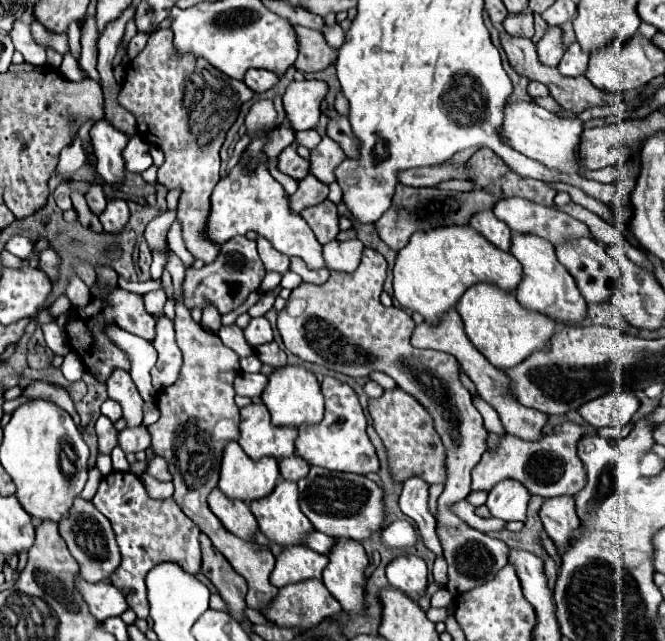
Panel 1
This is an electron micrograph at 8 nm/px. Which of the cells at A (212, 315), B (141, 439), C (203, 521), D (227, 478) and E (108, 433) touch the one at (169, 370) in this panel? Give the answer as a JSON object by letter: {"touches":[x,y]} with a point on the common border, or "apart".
{"A":"apart","B":"apart","C":{"touches":[181,357]},"D":"apart","E":"apart"}

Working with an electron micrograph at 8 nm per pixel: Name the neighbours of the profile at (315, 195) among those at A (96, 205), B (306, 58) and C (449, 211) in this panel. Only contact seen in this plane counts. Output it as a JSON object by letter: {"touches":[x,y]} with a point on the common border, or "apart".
{"A":"apart","B":"apart","C":"apart"}

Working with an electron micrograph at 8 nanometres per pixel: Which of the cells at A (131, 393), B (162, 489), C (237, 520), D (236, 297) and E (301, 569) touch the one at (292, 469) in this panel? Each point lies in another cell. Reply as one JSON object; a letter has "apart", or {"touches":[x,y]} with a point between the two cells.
{"A":"apart","B":"apart","C":"apart","D":"apart","E":"apart"}

